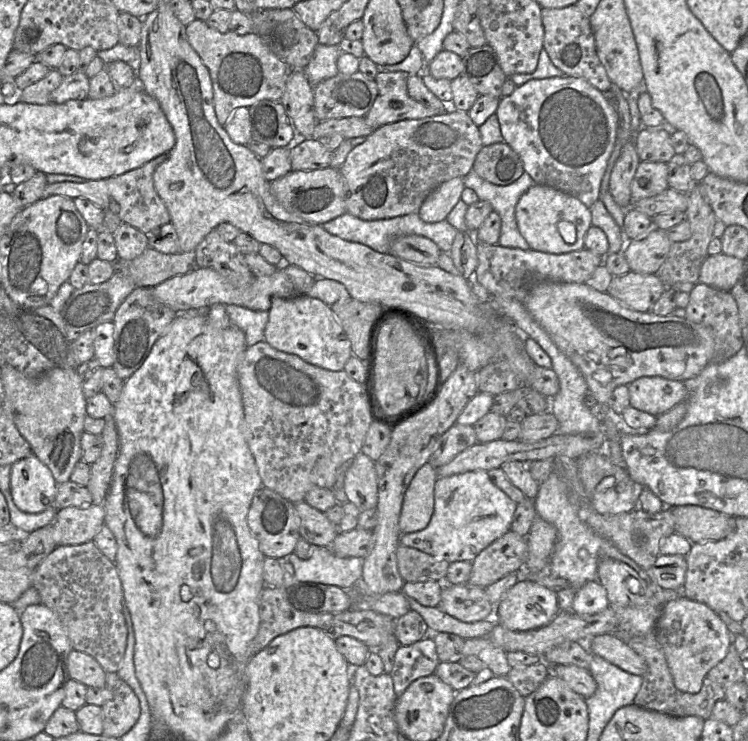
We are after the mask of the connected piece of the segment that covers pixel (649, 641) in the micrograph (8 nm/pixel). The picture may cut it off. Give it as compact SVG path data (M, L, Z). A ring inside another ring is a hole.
M613 634L625 642L637 654L639 654L645 660L647 665L646 673L643 675L641 688L633 701L634 705L672 717L697 716L703 720L707 720L711 717L715 703L725 699L725 687L712 681L708 676L704 679L702 688L698 693L690 694L679 691L674 685L671 671L655 634Z

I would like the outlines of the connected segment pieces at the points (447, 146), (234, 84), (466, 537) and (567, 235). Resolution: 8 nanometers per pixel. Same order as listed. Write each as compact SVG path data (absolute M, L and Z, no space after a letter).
M451 107L434 116L382 125L368 135L362 144L352 148L339 169L345 186L346 212L363 220L418 213L424 200L438 186L456 177L463 178L472 170L482 147L479 127L468 112Z
M197 18L185 28L188 42L209 70L220 125L224 126L238 107L250 107L260 100L280 101L292 69L256 33L220 33Z
M485 470L438 477L434 485L434 511L429 524L423 530L402 534L399 544L418 549L448 563L472 562L483 549L510 530L516 507L517 503L490 480Z
M534 184L519 199L515 216L518 229L530 249L565 254L584 249L584 238L591 225L591 210L576 197L559 189Z

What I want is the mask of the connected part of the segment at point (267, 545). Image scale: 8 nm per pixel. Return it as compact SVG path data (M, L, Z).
M262 486L253 496L247 523L259 542L259 549L265 557L282 558L294 552L298 540L301 538L300 519L295 511L295 504L282 497L275 491Z

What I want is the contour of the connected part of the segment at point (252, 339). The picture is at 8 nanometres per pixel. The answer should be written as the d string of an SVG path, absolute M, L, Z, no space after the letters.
M225 305L225 307L231 324L244 332L247 347L264 341L268 311L253 311L237 305Z

